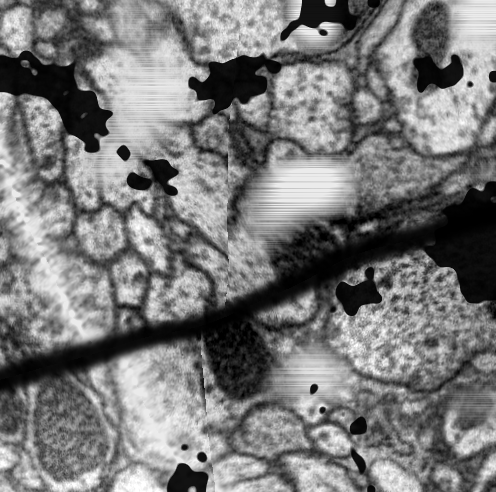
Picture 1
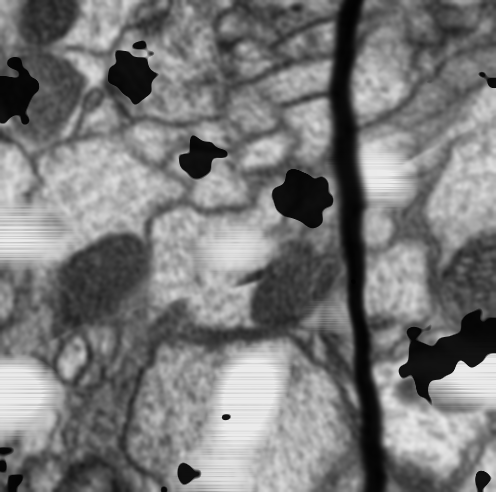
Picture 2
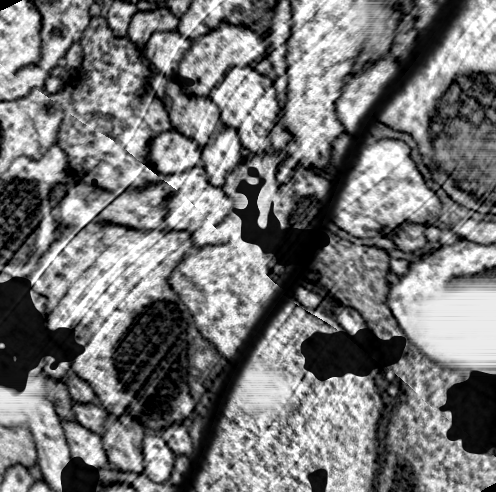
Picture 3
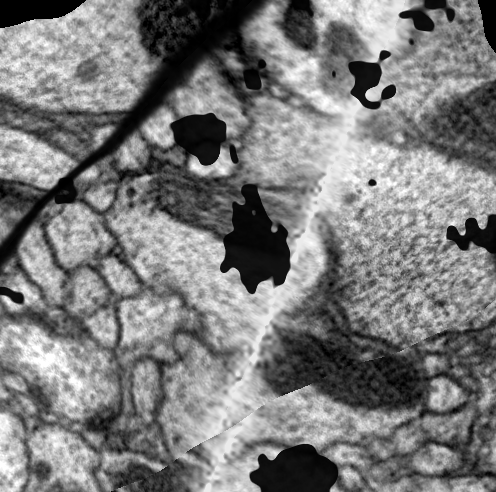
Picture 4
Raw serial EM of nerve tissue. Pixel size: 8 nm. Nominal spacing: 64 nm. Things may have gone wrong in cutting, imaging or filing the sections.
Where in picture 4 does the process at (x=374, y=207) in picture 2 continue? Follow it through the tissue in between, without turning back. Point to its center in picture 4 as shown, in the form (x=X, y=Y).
(x=160, y=126)

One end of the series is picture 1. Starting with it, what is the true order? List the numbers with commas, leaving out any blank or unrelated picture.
1, 2, 3, 4

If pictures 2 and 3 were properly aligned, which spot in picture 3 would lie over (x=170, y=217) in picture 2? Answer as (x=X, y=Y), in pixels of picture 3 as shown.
(x=187, y=264)

